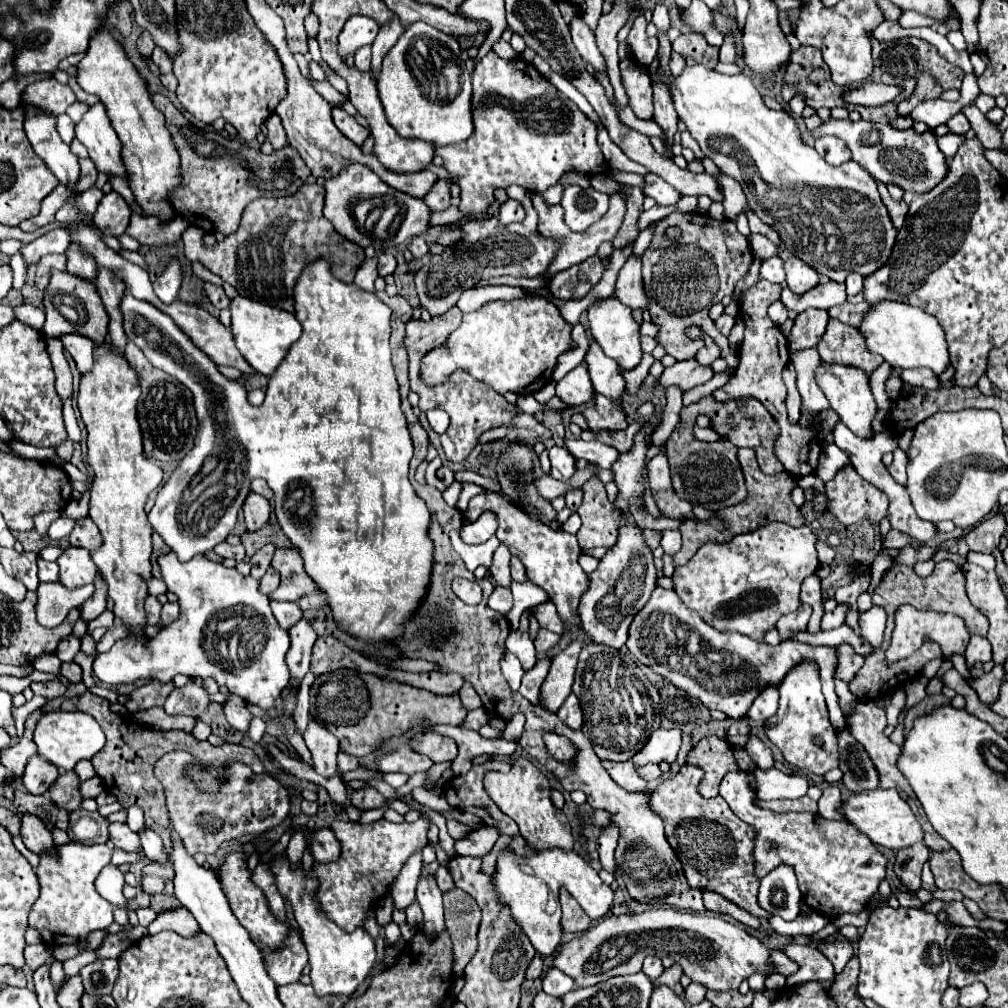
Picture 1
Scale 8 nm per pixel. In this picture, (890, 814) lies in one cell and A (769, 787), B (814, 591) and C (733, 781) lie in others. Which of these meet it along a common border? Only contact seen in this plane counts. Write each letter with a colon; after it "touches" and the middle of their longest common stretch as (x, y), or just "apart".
A: apart
B: apart
C: touches (859, 831)

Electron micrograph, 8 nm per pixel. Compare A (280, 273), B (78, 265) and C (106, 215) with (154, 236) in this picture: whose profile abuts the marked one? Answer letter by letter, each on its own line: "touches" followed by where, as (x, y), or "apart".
A: touches (183, 230)
B: apart
C: touches (128, 221)

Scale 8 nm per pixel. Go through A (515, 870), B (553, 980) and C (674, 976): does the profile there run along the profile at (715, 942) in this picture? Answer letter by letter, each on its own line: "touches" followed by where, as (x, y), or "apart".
A: touches (600, 918)
B: touches (567, 975)
C: touches (681, 967)

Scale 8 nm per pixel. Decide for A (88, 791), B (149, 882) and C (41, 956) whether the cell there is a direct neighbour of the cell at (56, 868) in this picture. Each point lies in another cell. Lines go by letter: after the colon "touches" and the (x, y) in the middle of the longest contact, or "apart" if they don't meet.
A: apart
B: apart
C: touches (47, 943)

